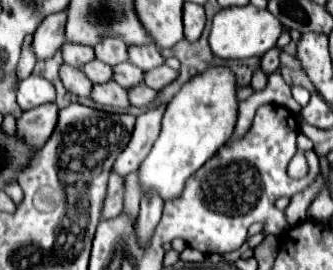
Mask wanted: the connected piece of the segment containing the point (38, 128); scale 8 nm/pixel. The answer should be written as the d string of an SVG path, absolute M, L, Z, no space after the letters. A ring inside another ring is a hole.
M55 102L41 104L37 108L25 110L17 118L17 132L31 146L41 148L49 140L49 136L53 134L55 126L57 126L57 116L59 116L59 108L55 106Z

